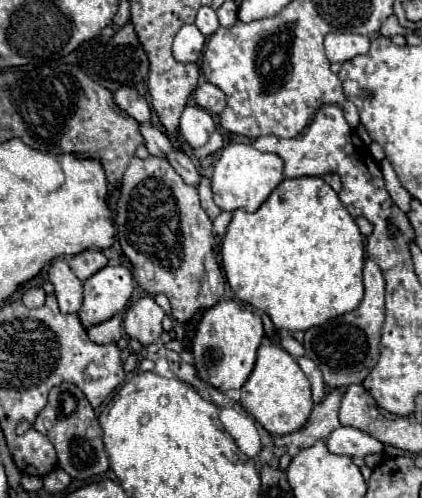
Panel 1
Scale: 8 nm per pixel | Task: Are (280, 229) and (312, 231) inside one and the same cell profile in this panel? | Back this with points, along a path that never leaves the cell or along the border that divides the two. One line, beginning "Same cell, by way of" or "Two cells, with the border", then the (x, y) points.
Same cell, by way of (290, 223), (308, 223)

